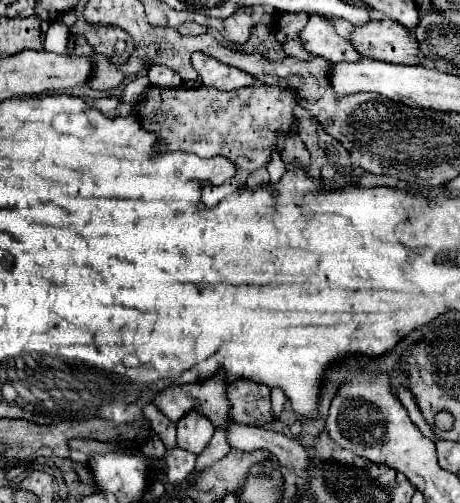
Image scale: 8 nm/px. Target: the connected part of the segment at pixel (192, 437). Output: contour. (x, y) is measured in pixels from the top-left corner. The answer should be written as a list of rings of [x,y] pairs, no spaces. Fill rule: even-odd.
[[[189,412],[183,420],[177,422],[177,446],[187,452],[201,454],[201,450],[213,438],[213,432],[215,426],[205,416]]]

